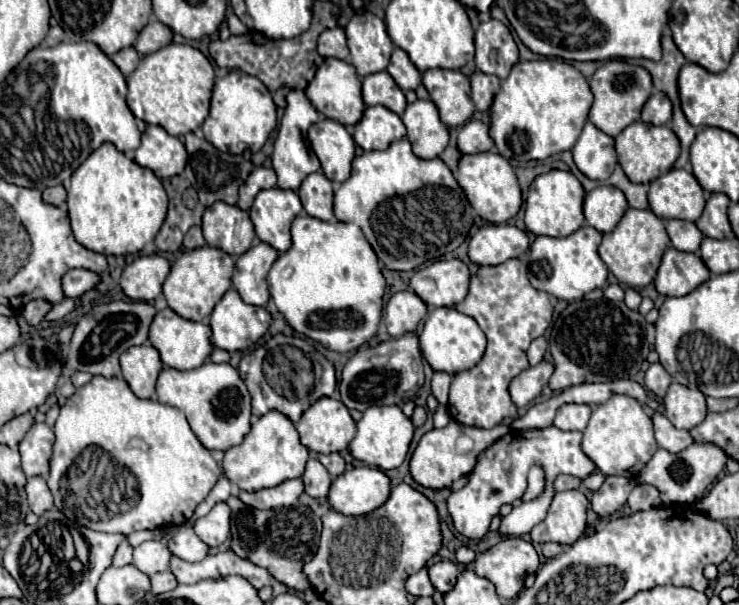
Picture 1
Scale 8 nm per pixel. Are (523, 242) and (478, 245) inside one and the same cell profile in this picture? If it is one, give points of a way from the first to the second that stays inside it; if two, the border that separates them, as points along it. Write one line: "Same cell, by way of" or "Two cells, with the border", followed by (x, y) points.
Same cell, by way of (501, 232), (479, 236)

